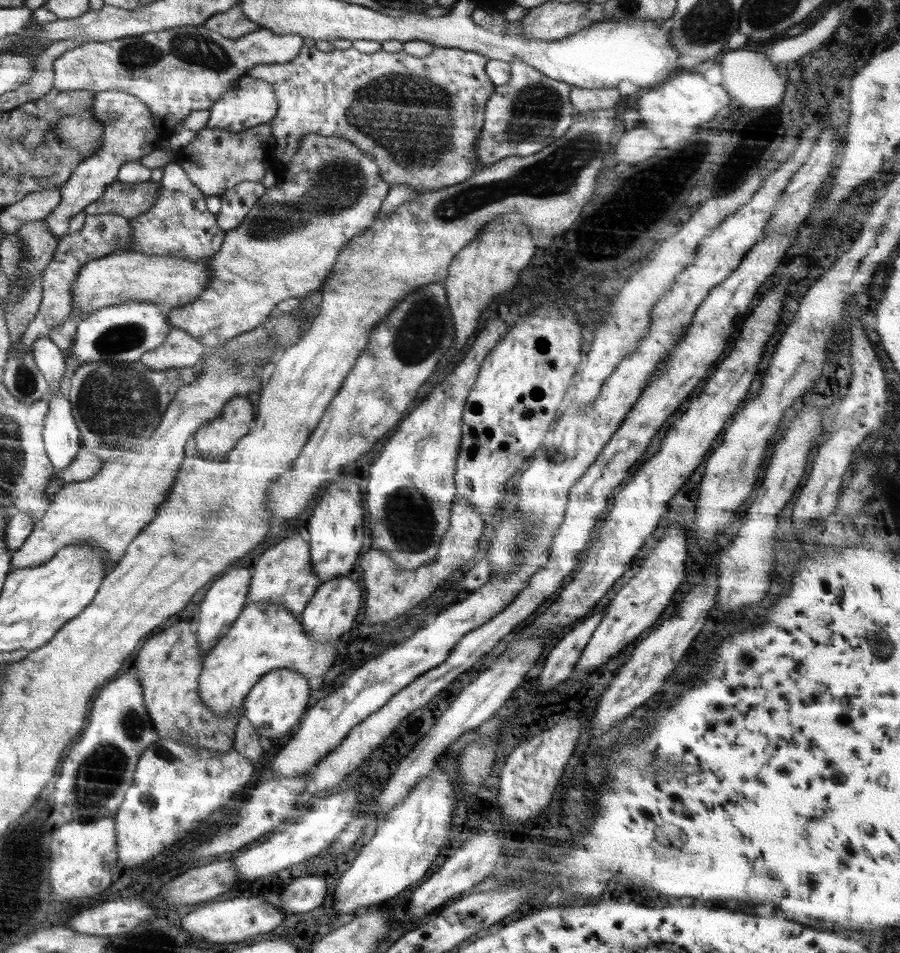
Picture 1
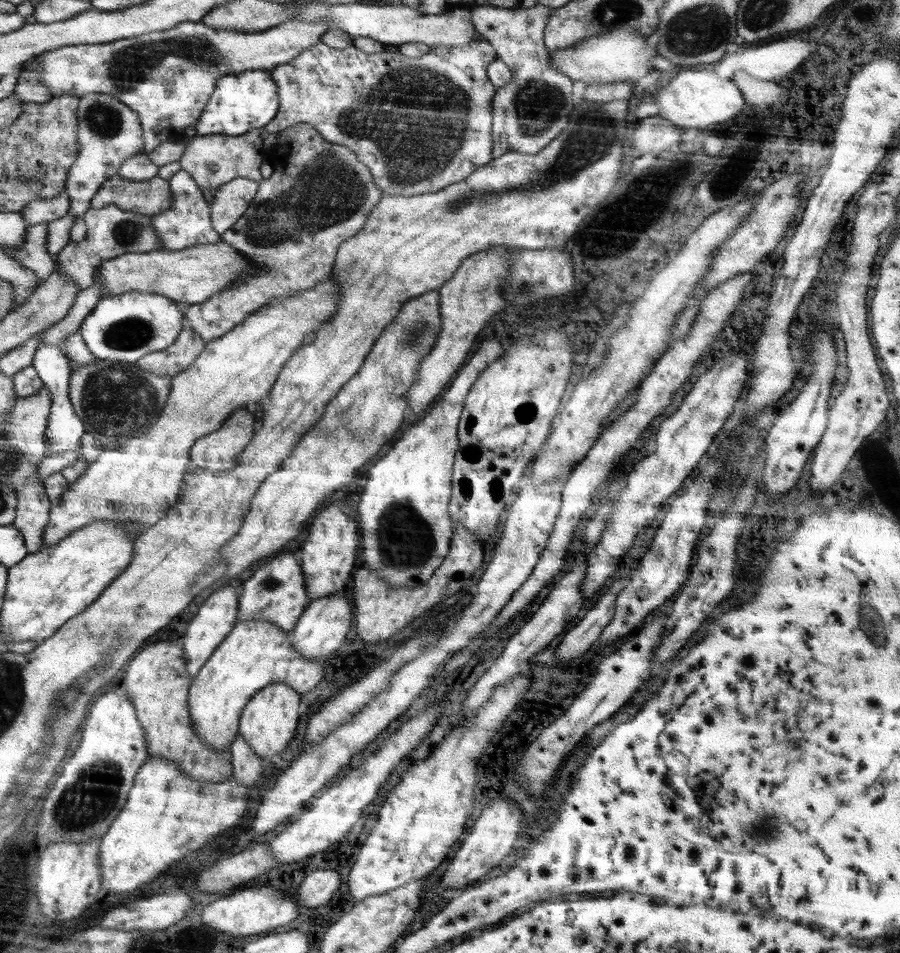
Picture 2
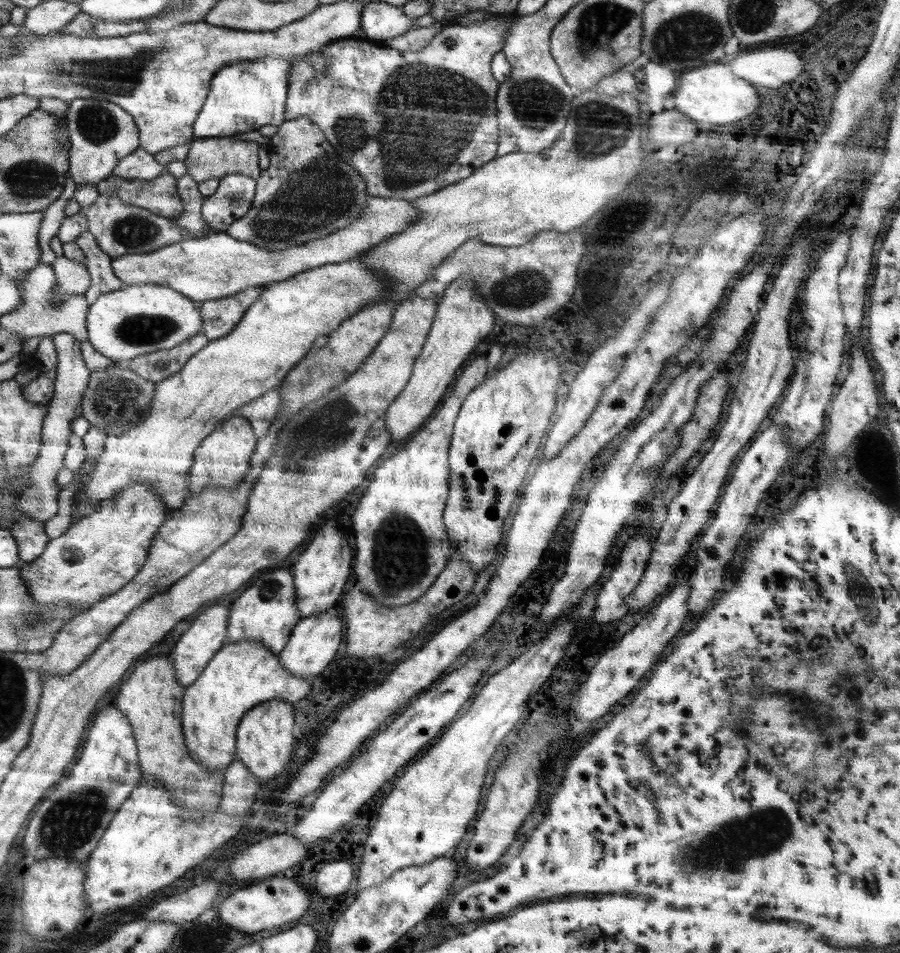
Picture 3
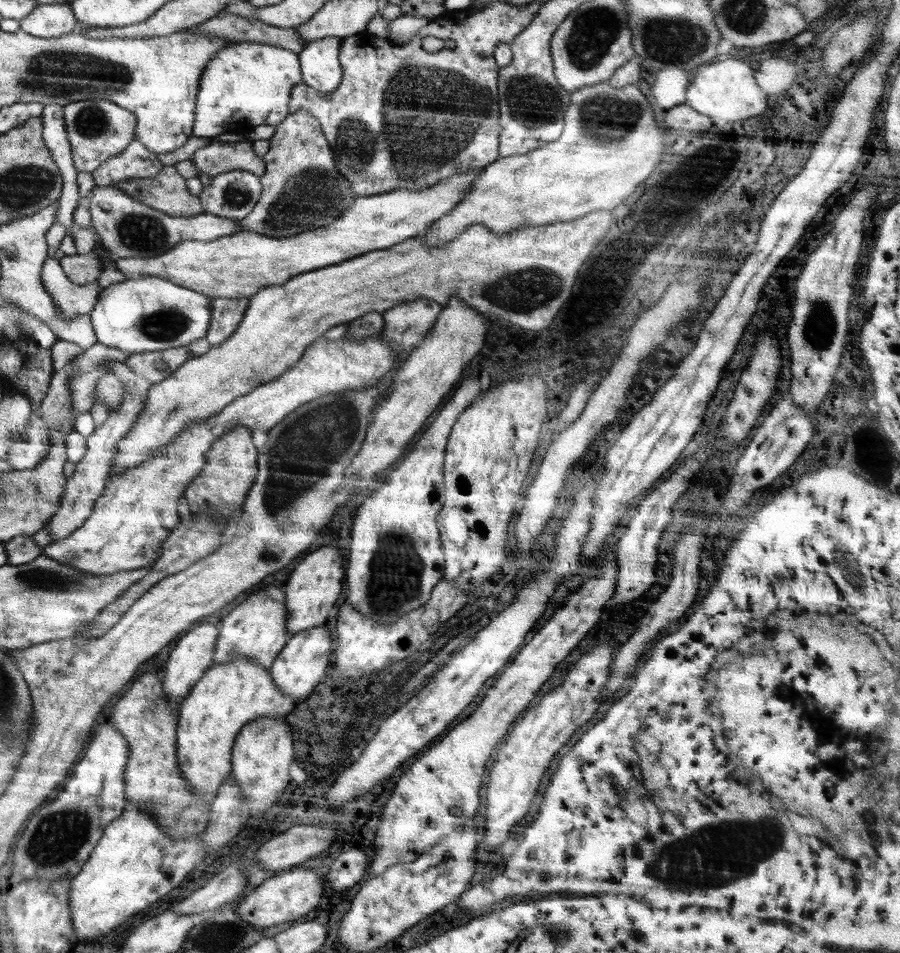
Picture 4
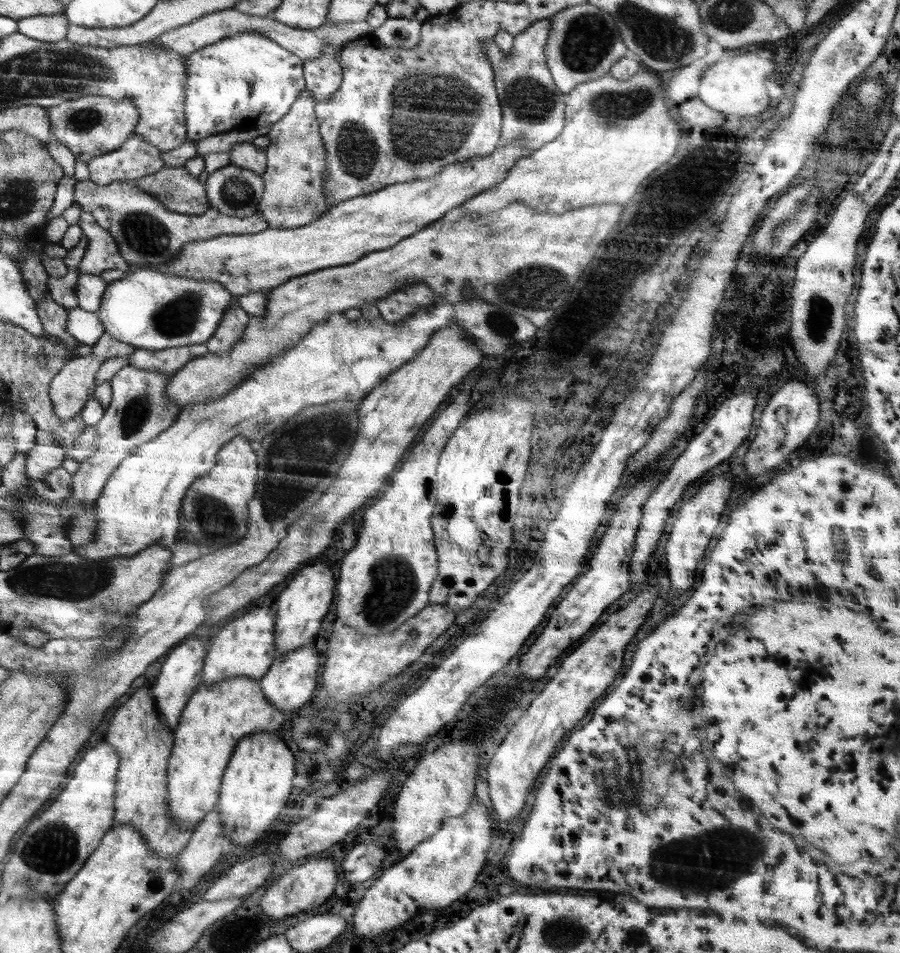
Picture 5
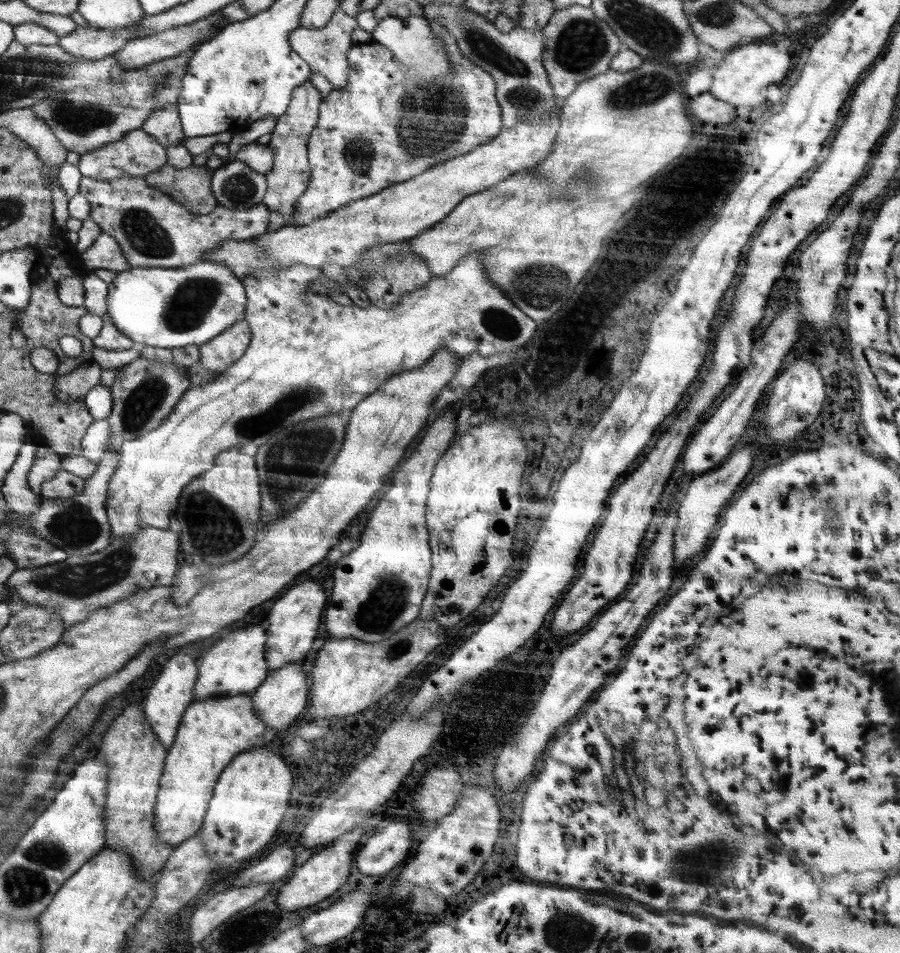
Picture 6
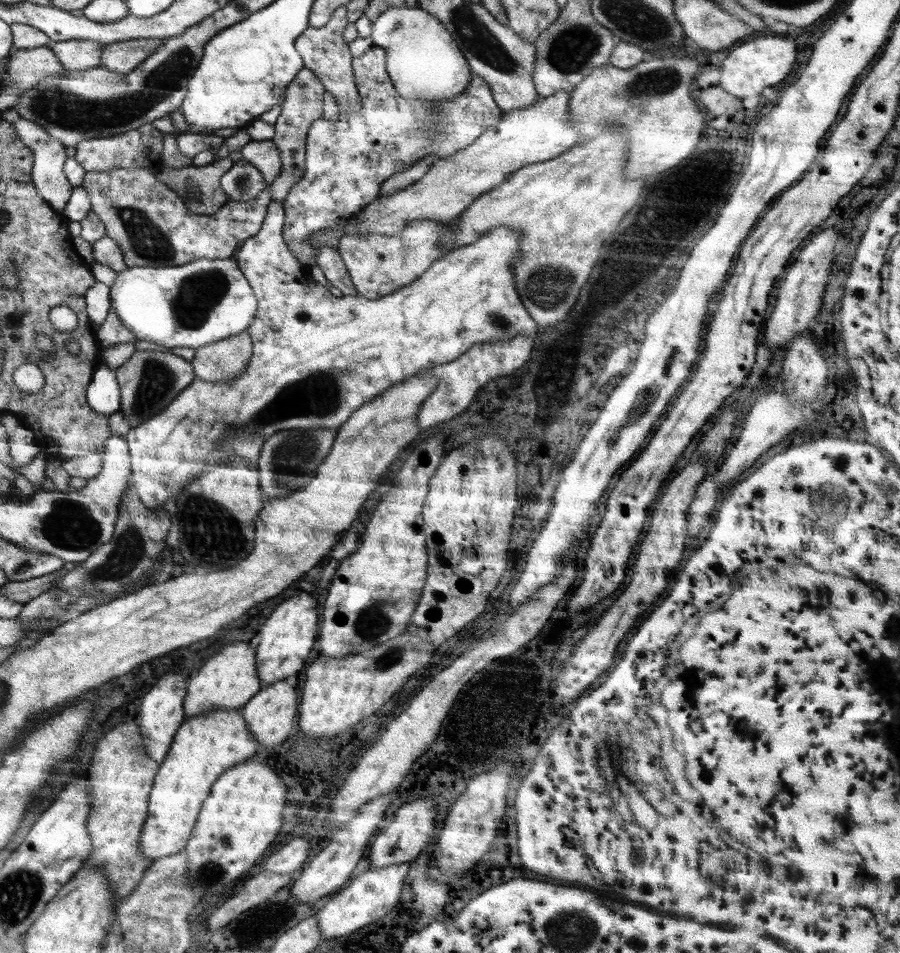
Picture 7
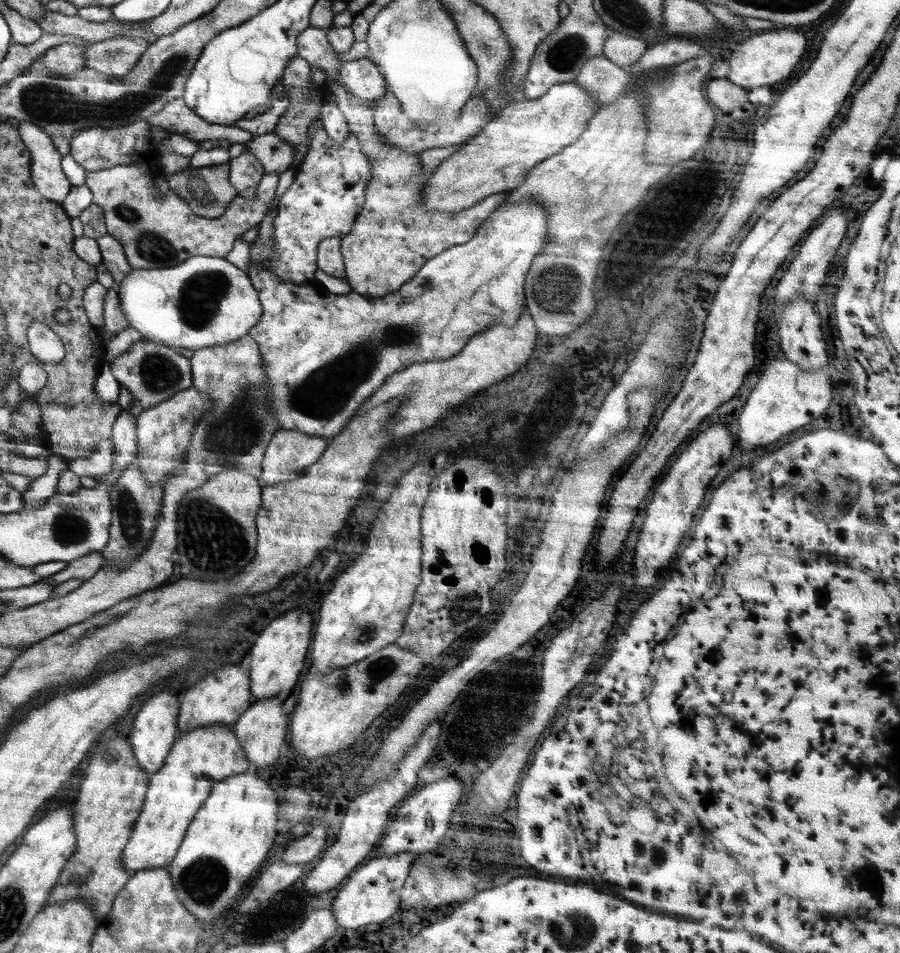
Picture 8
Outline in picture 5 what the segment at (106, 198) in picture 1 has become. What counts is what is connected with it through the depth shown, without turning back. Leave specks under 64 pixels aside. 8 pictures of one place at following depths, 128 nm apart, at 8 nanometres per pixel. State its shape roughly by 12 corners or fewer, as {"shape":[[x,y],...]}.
{"shape":[[183,167],[137,184],[170,211],[210,209],[205,184]]}

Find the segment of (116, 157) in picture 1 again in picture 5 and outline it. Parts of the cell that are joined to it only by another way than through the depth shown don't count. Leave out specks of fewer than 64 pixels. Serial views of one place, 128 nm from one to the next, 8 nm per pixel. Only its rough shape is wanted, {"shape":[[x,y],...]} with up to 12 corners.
{"shape":[[83,96],[46,110],[56,142],[86,164],[122,147],[131,98]]}

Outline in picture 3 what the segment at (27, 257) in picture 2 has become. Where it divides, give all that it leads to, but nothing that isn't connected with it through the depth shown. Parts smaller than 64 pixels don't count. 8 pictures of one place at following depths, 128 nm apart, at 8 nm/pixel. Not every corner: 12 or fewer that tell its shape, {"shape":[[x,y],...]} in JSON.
{"shape":[[65,178],[62,195],[44,211],[38,235],[39,264],[51,264],[57,254],[50,241],[66,218],[66,204],[77,186]]}

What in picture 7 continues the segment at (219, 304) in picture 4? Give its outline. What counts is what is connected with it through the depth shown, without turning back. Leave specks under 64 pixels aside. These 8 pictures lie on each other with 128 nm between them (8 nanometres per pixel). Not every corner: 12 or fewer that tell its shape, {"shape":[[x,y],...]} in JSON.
{"shape":[[242,331],[195,349],[195,378],[244,372],[253,346]]}

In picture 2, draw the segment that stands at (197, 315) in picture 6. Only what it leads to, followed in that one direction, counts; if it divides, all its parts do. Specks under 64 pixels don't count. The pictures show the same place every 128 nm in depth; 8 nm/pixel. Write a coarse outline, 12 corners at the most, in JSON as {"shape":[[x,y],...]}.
{"shape":[[102,297],[78,331],[96,358],[135,363],[184,328],[175,300]]}

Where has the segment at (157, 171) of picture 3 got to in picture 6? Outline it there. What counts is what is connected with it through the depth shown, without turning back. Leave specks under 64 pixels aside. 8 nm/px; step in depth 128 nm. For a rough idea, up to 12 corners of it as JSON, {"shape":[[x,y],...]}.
{"shape":[[142,129],[90,151],[82,177],[146,177],[166,149]]}

